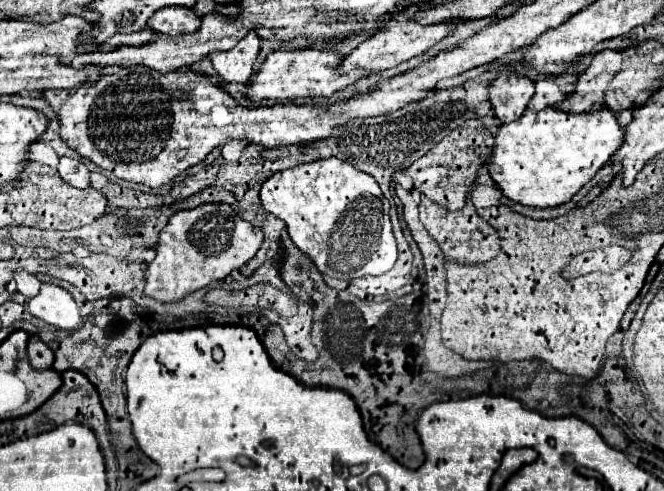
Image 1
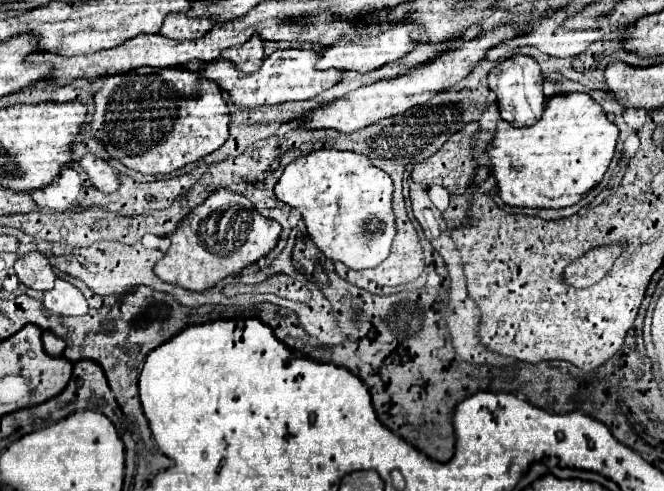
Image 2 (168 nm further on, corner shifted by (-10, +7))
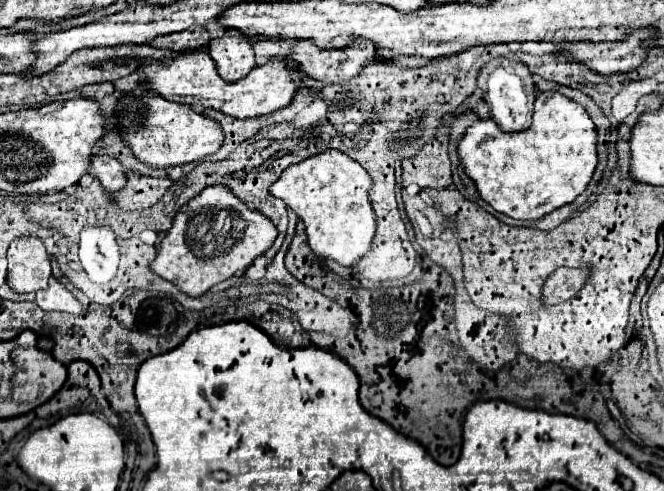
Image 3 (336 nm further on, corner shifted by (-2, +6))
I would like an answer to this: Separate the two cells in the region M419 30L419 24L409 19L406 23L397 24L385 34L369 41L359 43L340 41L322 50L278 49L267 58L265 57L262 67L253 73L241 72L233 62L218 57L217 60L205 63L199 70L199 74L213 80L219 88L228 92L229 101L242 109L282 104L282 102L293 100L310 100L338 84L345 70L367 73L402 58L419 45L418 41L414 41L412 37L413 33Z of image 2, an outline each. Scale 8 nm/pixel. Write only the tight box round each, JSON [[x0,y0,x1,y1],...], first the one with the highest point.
[[317,19,419,73],[199,49,344,109]]

